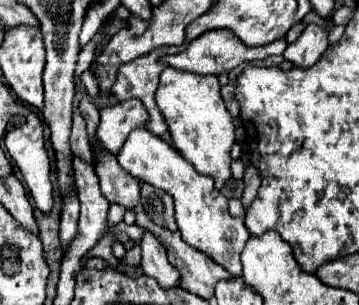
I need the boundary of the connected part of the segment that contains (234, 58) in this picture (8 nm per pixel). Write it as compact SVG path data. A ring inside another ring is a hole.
M213 29L213 31L205 31L203 35L199 35L195 41L191 41L183 51L173 53L173 55L163 55L159 61L163 65L181 69L181 71L189 71L189 73L197 73L197 75L219 75L221 71L229 71L233 67L237 67L243 61L255 61L255 59L265 59L269 55L283 55L287 47L285 39L277 39L277 43L269 43L265 47L247 47L241 43L241 39L237 39L237 35L231 29Z

